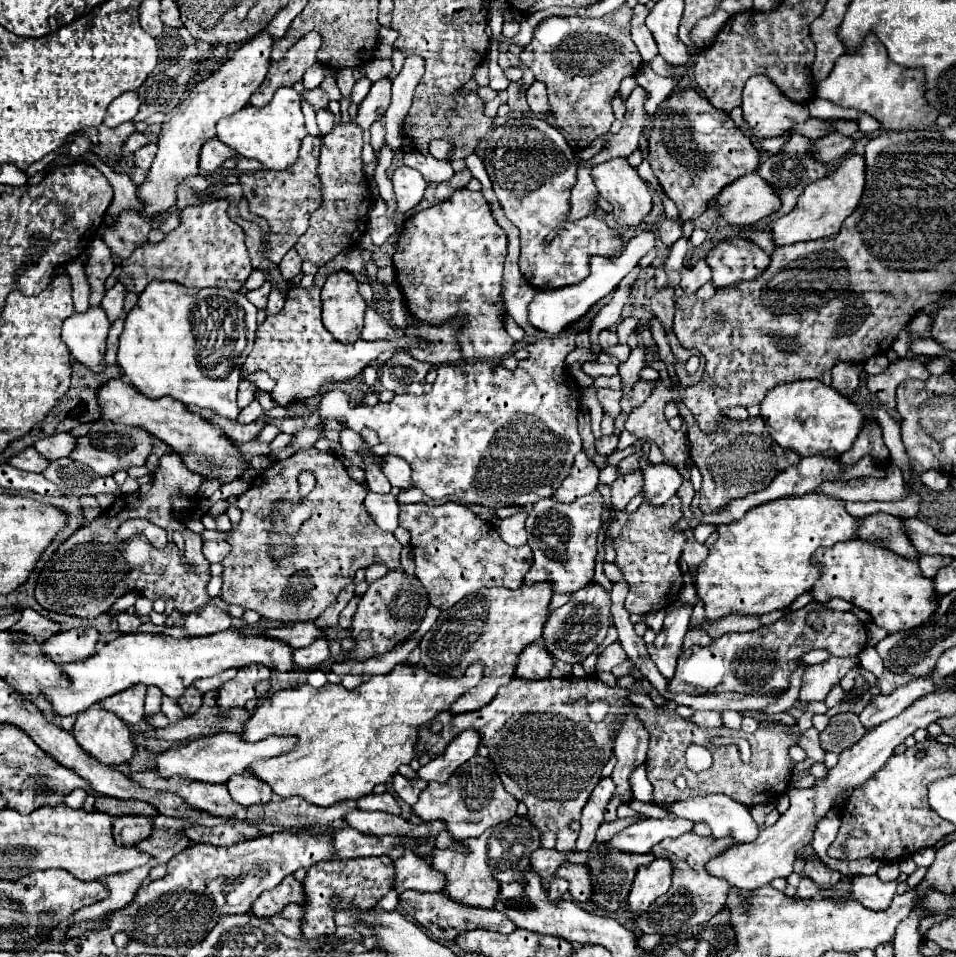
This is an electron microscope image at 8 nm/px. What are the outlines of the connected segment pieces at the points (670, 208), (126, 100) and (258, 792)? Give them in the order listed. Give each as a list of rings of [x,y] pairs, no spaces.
[[[660,187],[660,192],[659,192],[658,196],[662,200],[665,216],[670,219],[676,219],[679,216],[679,211],[676,208],[674,202],[672,202],[672,200],[670,200],[666,196],[666,194],[664,193],[664,191],[662,190],[661,187]]]
[[[132,92],[132,94],[122,94],[122,98],[116,98],[110,106],[108,106],[108,112],[106,112],[106,118],[104,118],[104,124],[108,128],[116,128],[124,122],[130,122],[136,112],[138,112],[138,106],[140,106],[140,100],[138,100],[138,94]]]
[[[234,776],[230,778],[230,782],[226,782],[226,786],[232,798],[242,806],[268,804],[272,800],[270,786],[266,786],[266,782],[254,776]]]

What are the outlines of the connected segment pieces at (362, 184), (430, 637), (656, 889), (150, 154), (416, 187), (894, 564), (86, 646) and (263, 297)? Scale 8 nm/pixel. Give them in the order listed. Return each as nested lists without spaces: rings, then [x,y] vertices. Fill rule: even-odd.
[[[340,122],[334,130],[322,138],[318,176],[322,182],[322,204],[310,216],[310,228],[296,242],[296,252],[302,260],[314,264],[326,264],[342,250],[354,248],[364,236],[368,226],[368,208],[370,208],[370,190],[366,176],[362,172],[362,130],[356,122]]]
[[[540,582],[538,586],[522,584],[518,590],[478,590],[478,594],[466,596],[462,602],[458,602],[458,606],[442,610],[432,630],[428,630],[420,642],[422,668],[426,668],[430,674],[458,678],[474,662],[480,662],[484,666],[484,678],[480,684],[462,694],[458,702],[450,706],[450,714],[480,710],[496,696],[500,686],[512,680],[512,670],[518,654],[542,636],[550,598],[550,586],[546,586],[546,582]]]
[[[656,858],[648,866],[640,866],[634,878],[628,906],[634,916],[644,912],[656,898],[668,892],[672,880],[672,864],[666,858]]]
[[[156,144],[144,146],[144,148],[140,148],[138,152],[134,152],[134,166],[142,168],[144,172],[148,172],[148,170],[150,170],[150,166],[152,166],[154,156],[156,156]]]
[[[408,166],[396,168],[392,176],[392,184],[400,212],[408,212],[410,208],[414,208],[422,200],[426,190],[426,180],[422,178],[422,174],[414,172]]]
[[[860,538],[838,542],[832,548],[820,548],[818,552],[814,552],[812,562],[822,568],[820,578],[810,588],[816,602],[824,604],[832,598],[848,600],[854,606],[866,610],[872,620],[888,632],[900,632],[920,626],[934,612],[936,600],[930,598],[930,594],[934,594],[932,580],[920,574],[918,562],[880,548],[874,542],[866,542]]]
[[[72,628],[68,632],[58,632],[42,644],[42,654],[56,662],[76,662],[88,658],[98,648],[98,630],[96,628]]]
[[[266,282],[262,288],[256,288],[256,290],[246,292],[246,298],[248,298],[248,300],[250,300],[258,310],[260,310],[260,308],[264,308],[264,306],[266,306],[270,290],[272,290],[272,286],[270,286],[270,282]]]

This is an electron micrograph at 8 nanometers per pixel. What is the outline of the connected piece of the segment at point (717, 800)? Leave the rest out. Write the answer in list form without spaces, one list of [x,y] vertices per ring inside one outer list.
[[[724,794],[678,800],[670,806],[664,806],[664,810],[694,822],[704,820],[714,838],[732,838],[738,844],[754,842],[758,838],[758,824],[754,822],[750,810],[732,798],[726,798]]]

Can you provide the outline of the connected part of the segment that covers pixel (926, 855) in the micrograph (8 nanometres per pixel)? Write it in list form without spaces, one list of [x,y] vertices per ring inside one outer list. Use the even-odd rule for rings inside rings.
[[[924,848],[916,852],[912,858],[918,867],[928,867],[934,861],[936,851],[932,848]]]

